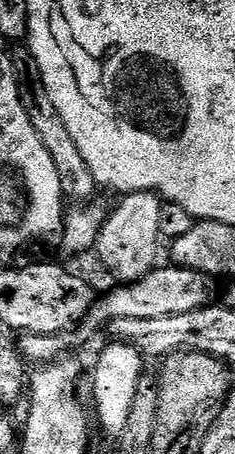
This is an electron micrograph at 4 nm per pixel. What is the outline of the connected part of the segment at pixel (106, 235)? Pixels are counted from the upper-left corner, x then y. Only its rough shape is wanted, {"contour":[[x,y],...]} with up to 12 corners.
{"contour":[[153,193],[127,195],[95,244],[122,284],[154,270],[161,239]]}

